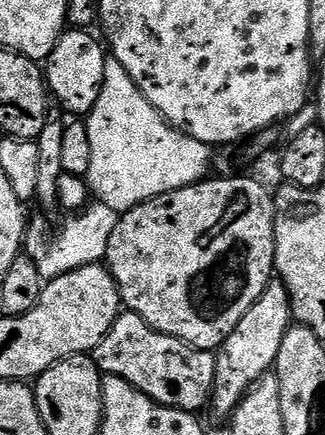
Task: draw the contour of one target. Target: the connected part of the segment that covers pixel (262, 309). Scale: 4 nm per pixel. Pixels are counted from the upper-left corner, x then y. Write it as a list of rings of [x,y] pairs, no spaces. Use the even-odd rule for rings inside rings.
[[[279,278],[273,279],[266,290],[242,314],[242,322],[234,326],[234,330],[226,338],[222,346],[222,354],[216,356],[216,377],[212,387],[211,411],[216,411],[224,418],[231,417],[245,394],[258,383],[261,378],[269,375],[276,367],[278,350],[282,347],[282,338],[286,338],[288,329],[293,327],[292,303],[290,294]]]

